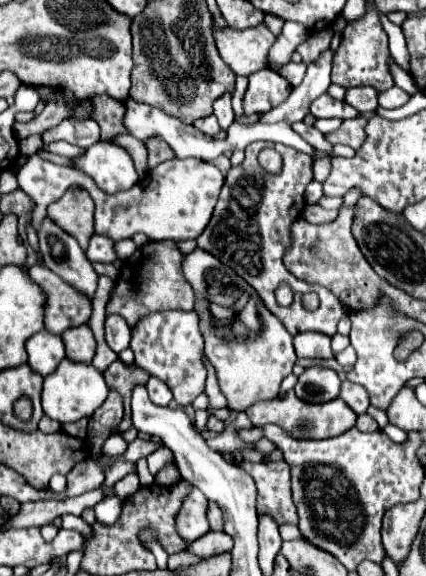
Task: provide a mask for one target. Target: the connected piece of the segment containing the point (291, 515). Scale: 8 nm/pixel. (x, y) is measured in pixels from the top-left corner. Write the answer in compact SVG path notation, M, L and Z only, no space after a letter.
M285 461L275 463L249 463L239 465L257 485L257 515L271 515L277 525L297 525L297 509L291 499L291 475Z

